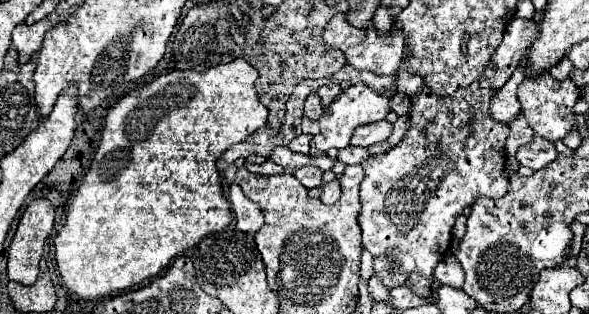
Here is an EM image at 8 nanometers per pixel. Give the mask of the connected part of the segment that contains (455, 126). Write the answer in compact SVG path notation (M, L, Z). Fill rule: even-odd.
M514 18L506 26L502 44L492 54L484 74L476 82L472 82L472 86L460 88L448 98L436 96L432 94L432 90L428 90L428 86L424 86L424 90L416 94L416 98L410 98L410 130L406 132L406 136L386 154L370 156L362 162L366 174L360 186L362 212L358 216L358 224L362 230L362 246L370 250L372 256L386 254L394 258L394 262L400 264L404 272L408 272L408 284L418 296L430 296L430 274L434 274L436 264L446 258L452 242L452 226L462 214L462 210L470 206L480 194L488 198L502 198L508 192L510 178L504 174L504 142L508 138L508 124L490 118L490 98L514 74L520 60L524 60L528 46L532 46L532 42L536 40L536 34L538 26L532 20Z

